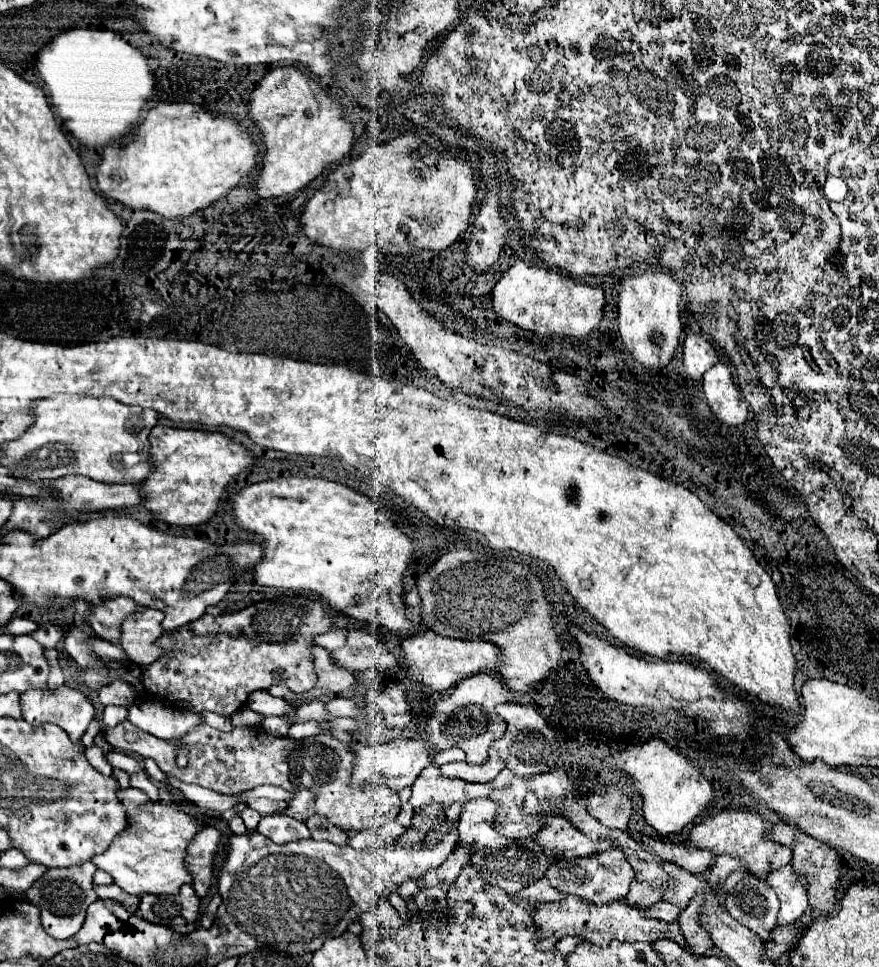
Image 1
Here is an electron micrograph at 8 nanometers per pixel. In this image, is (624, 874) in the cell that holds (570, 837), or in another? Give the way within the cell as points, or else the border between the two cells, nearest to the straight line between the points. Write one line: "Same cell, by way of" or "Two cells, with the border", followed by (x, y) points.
Two cells, with the border (558, 858), (577, 858), (580, 856), (603, 852), (609, 850), (612, 846), (616, 846)

